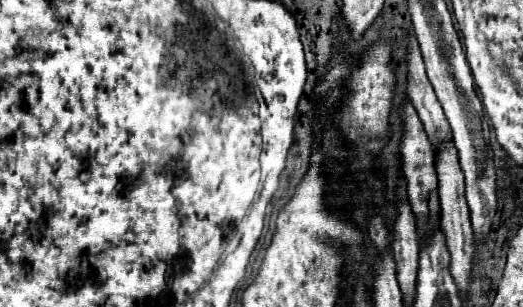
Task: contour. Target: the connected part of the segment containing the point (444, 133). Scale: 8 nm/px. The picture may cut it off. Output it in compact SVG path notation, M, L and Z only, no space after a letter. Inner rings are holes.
M415 36L409 38L409 54L407 54L407 62L409 62L409 86L407 86L407 92L409 92L409 98L411 98L411 104L415 106L423 126L425 126L425 132L433 144L433 150L437 150L437 144L443 140L443 142L449 142L451 140L451 126L443 114L443 108L433 92L433 86L431 82L427 80L427 74L425 74L425 66L423 66L423 58L421 58L421 52L419 52L419 46L417 46L417 40Z

